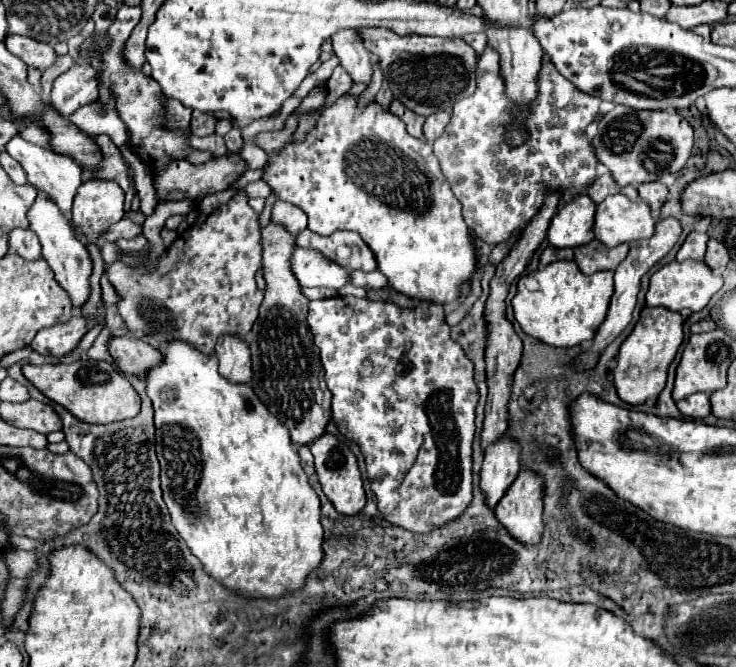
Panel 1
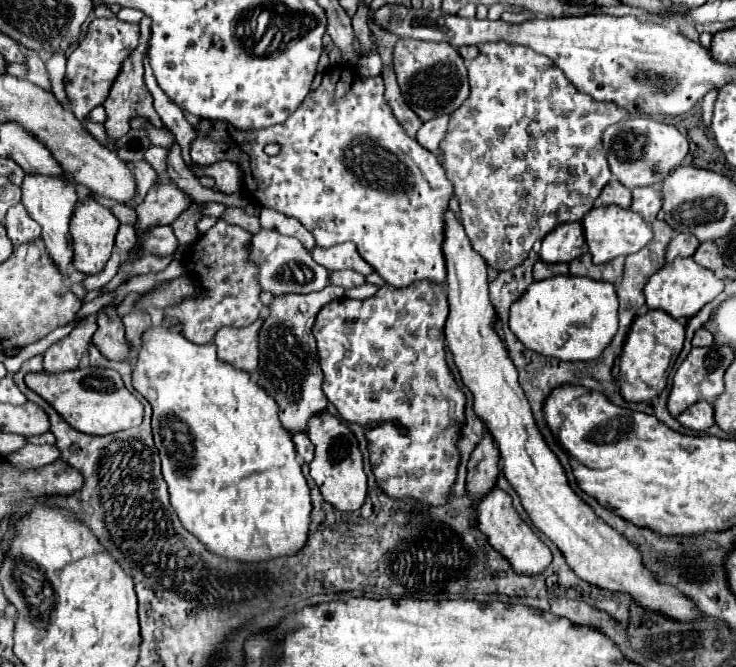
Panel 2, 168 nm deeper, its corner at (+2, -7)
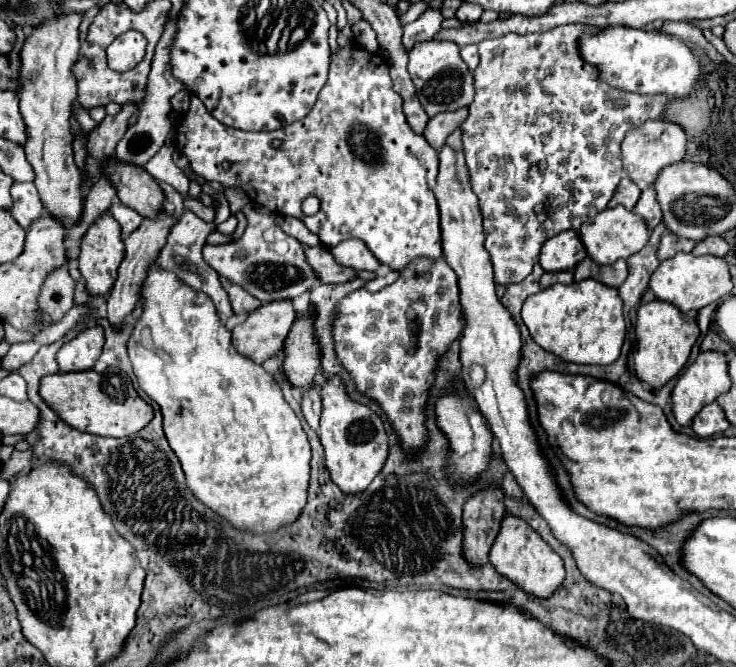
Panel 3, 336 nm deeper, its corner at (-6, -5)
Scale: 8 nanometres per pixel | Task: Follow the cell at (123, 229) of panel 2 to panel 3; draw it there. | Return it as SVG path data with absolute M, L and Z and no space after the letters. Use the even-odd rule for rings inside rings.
M113 202L111 208L109 208L109 212L111 212L111 216L121 224L121 234L123 234L123 238L127 238L127 236L141 224L141 220L143 220L141 214L137 214L135 210L131 210L131 208L127 208L127 206L119 204L119 202Z

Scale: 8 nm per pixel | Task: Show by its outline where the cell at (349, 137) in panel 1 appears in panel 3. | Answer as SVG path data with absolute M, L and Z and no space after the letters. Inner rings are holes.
M351 44L347 48L339 48L339 52L333 56L331 60L331 70L329 70L329 80L327 84L321 88L319 96L317 96L317 102L315 106L311 108L311 112L299 120L299 122L293 122L285 128L279 128L279 130L273 130L273 132L243 132L243 130L237 130L237 128L231 128L231 126L225 126L221 122L217 122L211 114L205 112L205 106L199 98L191 96L191 108L187 114L181 114L179 122L177 122L177 128L175 128L175 140L177 140L177 148L189 158L189 164L193 168L195 174L203 176L207 182L219 182L223 186L237 186L241 188L249 198L251 202L259 204L259 206L265 206L267 210L275 212L275 214L287 214L287 216L295 216L299 218L299 208L303 204L303 200L307 196L317 196L321 200L321 208L317 214L313 216L301 216L301 220L305 222L305 226L317 234L321 238L321 244L327 246L327 248L333 248L337 246L341 240L347 240L357 236L359 240L363 240L367 244L367 248L373 252L373 256L389 266L391 270L395 272L401 272L403 268L407 268L413 260L417 258L431 258L431 260L437 260L443 256L443 250L441 250L441 230L439 230L439 206L437 206L437 198L433 194L431 188L437 186L437 174L439 174L439 154L435 152L433 146L429 146L429 142L425 142L423 136L415 134L407 120L405 120L405 114L401 110L401 96L397 92L393 92L391 88L391 76L389 76L389 66L385 62L385 58L381 58L379 54L371 54L367 50L361 50L357 44ZM275 138L281 138L283 144L281 148L273 148L271 142Z

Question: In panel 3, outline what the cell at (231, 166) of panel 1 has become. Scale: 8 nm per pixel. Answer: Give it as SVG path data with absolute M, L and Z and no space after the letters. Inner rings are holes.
M163 210L157 218L143 218L141 226L125 240L125 258L123 258L123 262L119 266L117 280L115 280L115 284L111 288L111 296L107 300L107 320L109 320L111 326L115 326L115 328L123 326L125 324L125 318L137 306L139 296L141 296L141 286L143 286L143 282L147 278L147 272L149 272L151 264L157 260L161 248L165 246L171 226L173 226L173 216L169 216Z

